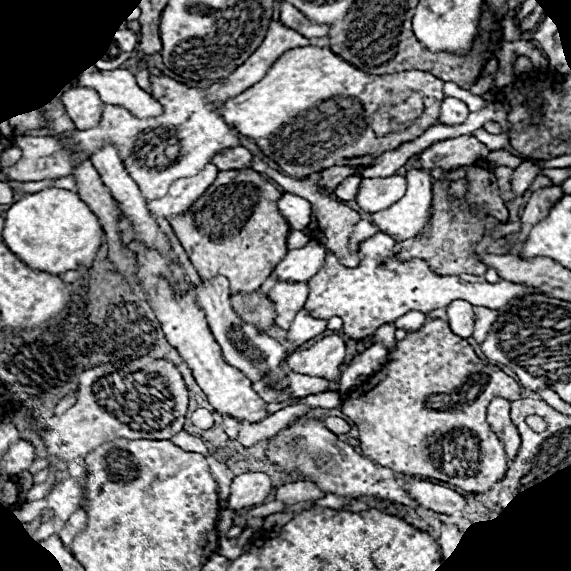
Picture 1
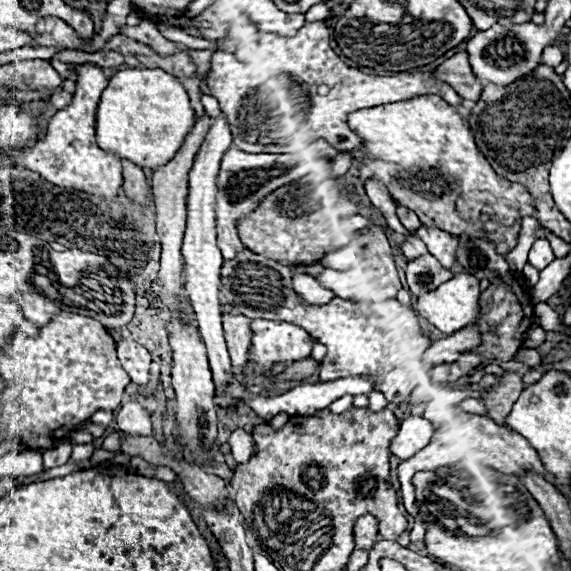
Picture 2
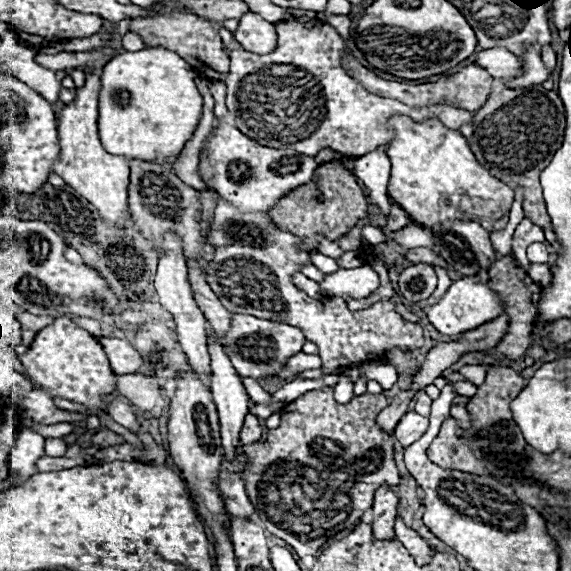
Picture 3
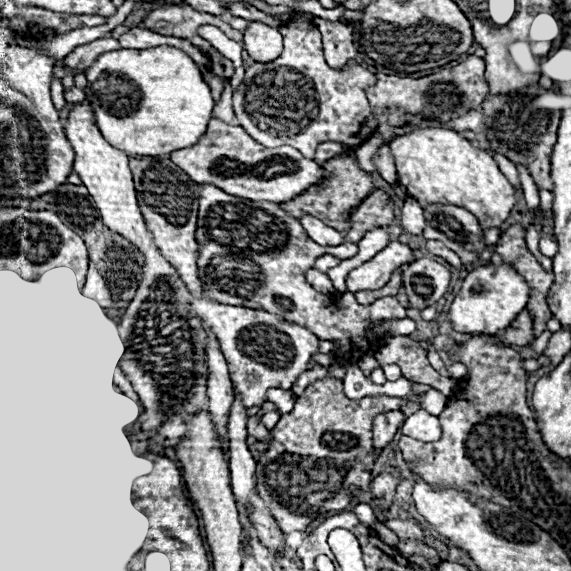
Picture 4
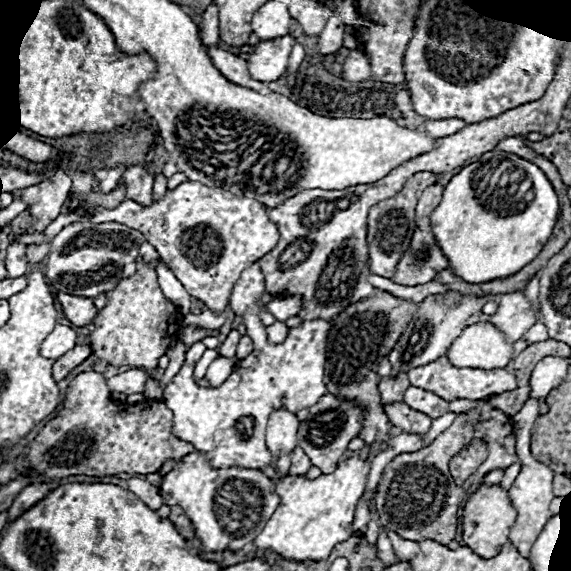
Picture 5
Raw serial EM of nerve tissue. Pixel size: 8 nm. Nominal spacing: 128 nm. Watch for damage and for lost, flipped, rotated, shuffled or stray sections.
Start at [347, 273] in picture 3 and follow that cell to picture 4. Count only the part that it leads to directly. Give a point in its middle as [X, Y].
[372, 276]

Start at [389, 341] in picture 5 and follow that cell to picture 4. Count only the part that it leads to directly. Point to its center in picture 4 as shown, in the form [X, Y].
[377, 210]

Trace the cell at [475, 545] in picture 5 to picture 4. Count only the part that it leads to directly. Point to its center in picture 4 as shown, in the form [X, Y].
[411, 31]

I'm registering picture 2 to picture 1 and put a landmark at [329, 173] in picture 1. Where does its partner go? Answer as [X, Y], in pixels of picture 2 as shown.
[395, 218]

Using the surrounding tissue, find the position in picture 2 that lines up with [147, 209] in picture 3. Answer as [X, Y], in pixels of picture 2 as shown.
[143, 217]

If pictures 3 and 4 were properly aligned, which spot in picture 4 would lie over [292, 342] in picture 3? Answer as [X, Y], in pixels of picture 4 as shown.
[300, 337]

